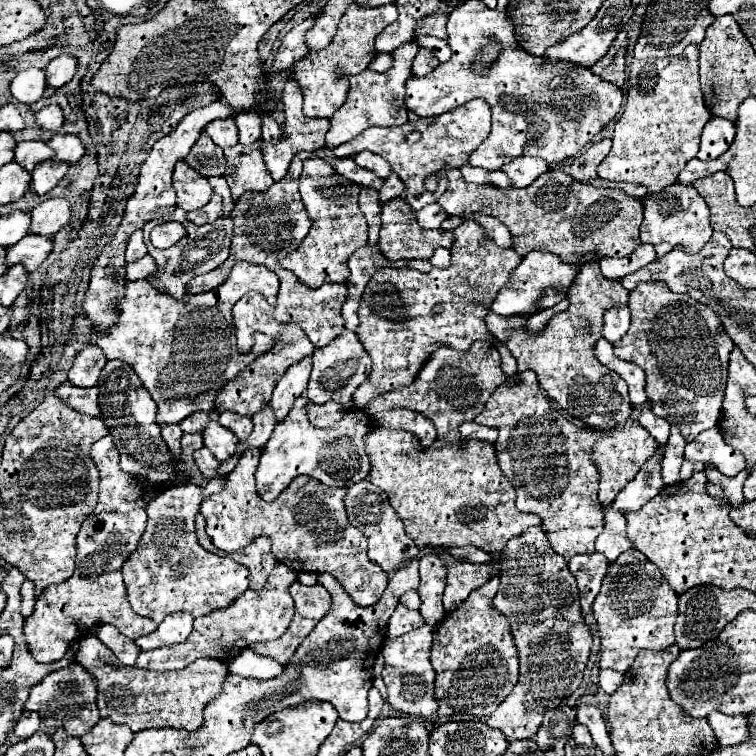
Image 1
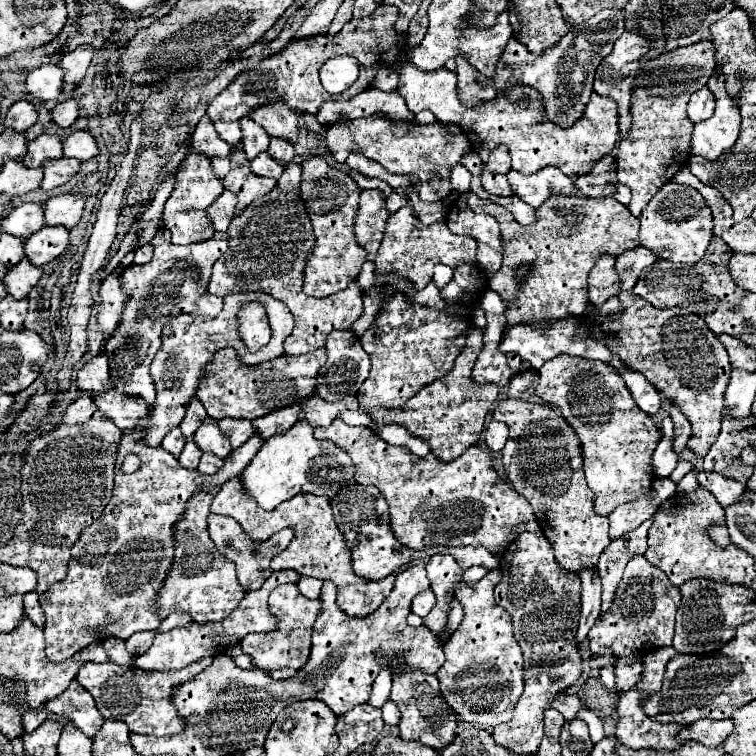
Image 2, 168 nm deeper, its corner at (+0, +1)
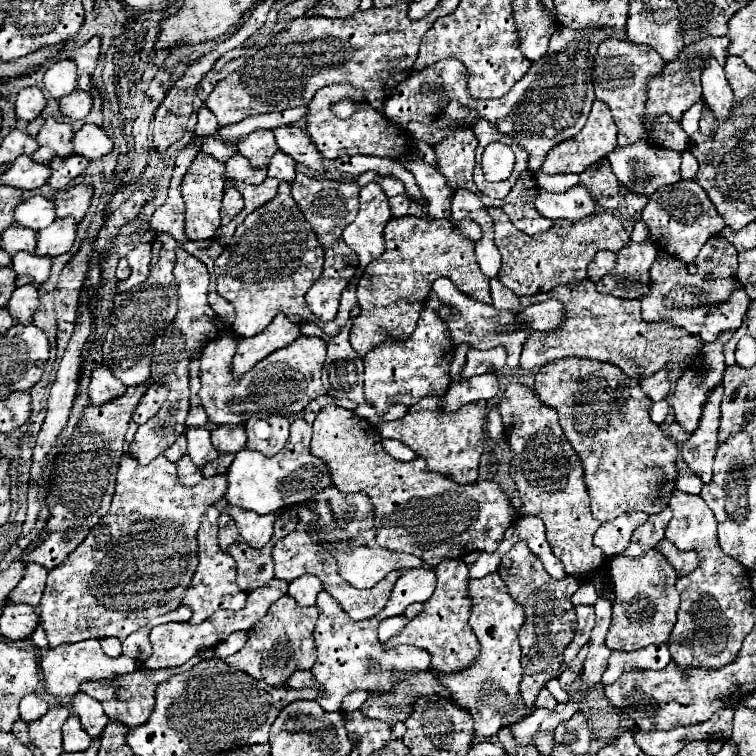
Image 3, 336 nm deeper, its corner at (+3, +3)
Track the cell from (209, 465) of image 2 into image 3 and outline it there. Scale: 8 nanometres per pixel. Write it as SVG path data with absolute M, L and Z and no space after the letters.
M220 454L216 460L208 462L208 464L202 468L204 478L210 478L210 476L216 476L216 474L224 474L224 472L228 472L228 466L232 464L232 460L234 460L232 454Z

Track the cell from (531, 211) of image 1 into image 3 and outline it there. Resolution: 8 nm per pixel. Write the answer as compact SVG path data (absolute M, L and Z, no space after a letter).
M488 208L494 220L494 242L502 254L502 268L498 272L500 282L516 296L530 296L536 292L548 292L558 284L580 282L586 278L586 266L592 262L598 250L618 252L630 242L620 218L610 212L592 214L578 222L556 220L548 232L528 236L514 228L508 216L500 208Z

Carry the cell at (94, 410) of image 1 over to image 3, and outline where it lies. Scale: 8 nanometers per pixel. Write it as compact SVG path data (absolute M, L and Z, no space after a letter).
M152 384L148 388L148 392L142 396L142 402L138 404L138 408L134 410L132 414L132 420L136 424L144 424L148 422L148 418L152 418L160 406L166 402L166 396L168 396L168 388L166 386L160 386L160 384Z

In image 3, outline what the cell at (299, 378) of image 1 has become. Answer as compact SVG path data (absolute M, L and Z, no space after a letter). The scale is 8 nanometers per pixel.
M252 416L246 422L246 434L248 434L248 450L256 450L264 456L274 456L278 454L286 440L288 440L288 428L290 420L286 416L266 416L266 418L256 418Z

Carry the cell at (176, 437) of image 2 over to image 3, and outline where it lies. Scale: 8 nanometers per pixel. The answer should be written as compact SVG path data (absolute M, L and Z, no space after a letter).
M180 436L180 438L164 452L164 456L166 456L170 462L178 462L184 454L186 454L186 438L184 438L184 436Z

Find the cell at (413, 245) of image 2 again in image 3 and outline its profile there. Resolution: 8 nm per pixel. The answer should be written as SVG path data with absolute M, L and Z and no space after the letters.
M416 216L392 218L384 228L384 238L384 254L368 264L356 286L362 312L354 320L350 344L360 354L360 358L364 358L388 338L406 340L412 334L420 310L426 306L422 302L428 298L434 280L440 276L450 278L456 288L472 300L492 304L488 278L482 274L474 258L474 244L468 238L458 236L448 220L424 220Z

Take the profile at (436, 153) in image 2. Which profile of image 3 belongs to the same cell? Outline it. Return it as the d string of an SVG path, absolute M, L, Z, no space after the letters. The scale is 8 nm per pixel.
M332 84L328 88L318 90L318 94L308 104L306 114L306 132L312 138L312 142L318 146L324 158L340 158L340 156L356 156L356 154L368 154L368 156L380 156L380 158L398 158L408 154L410 150L410 134L388 122L380 112L370 108L370 104L360 106L356 114L342 120L332 114L332 102L342 102L344 98L352 98L352 102L366 102L364 90L354 90L354 86L348 84Z

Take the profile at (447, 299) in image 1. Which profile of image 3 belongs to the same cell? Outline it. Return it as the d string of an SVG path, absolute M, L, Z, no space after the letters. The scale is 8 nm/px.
M424 308L416 330L406 342L384 342L364 358L364 394L376 410L388 410L394 404L412 406L426 396L444 396L450 386L450 362L454 356L446 324L432 308Z

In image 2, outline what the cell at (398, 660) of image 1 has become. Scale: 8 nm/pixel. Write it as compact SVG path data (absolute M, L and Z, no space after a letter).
M397 654L391 666L393 666L393 690L389 698L397 704L401 712L401 722L399 722L401 734L399 736L403 740L419 740L421 744L441 750L455 738L457 718L451 706L441 698L437 676L427 676L425 672L415 672L415 668L407 668L403 654Z

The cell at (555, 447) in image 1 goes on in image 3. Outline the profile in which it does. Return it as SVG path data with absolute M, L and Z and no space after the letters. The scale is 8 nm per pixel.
M522 406L522 408L500 408L500 412L502 412L506 440L508 440L510 450L512 450L510 474L516 482L516 490L518 490L520 500L522 500L520 512L532 514L546 524L546 540L548 540L554 556L560 558L560 562L564 564L564 570L568 574L578 576L578 574L586 574L590 570L596 570L602 562L602 550L594 546L592 538L594 538L594 532L600 528L600 522L596 522L592 518L590 498L586 492L580 460L578 460L576 452L572 450L570 442L566 440L566 436L562 434L556 410L552 410L550 406L530 406L530 408Z

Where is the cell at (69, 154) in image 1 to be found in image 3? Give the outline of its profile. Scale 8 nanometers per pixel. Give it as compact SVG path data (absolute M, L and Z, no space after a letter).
M84 124L74 136L74 152L86 156L88 160L102 158L110 154L114 148L112 138L104 132L104 128L96 124Z

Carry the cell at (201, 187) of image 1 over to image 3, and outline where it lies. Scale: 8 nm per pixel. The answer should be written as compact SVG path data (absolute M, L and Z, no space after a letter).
M200 152L182 180L182 196L186 204L186 236L190 240L214 238L220 226L220 202L224 196L224 170L226 170L224 164L220 164L214 156Z

